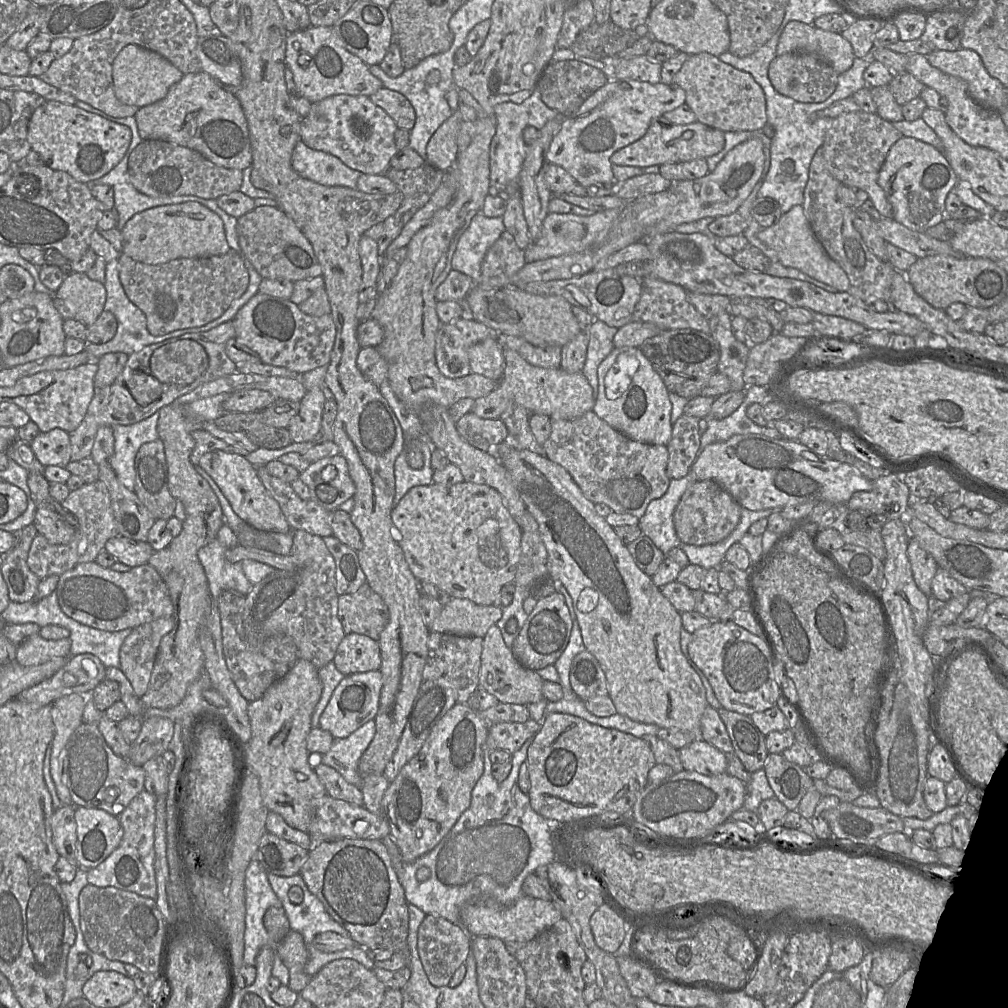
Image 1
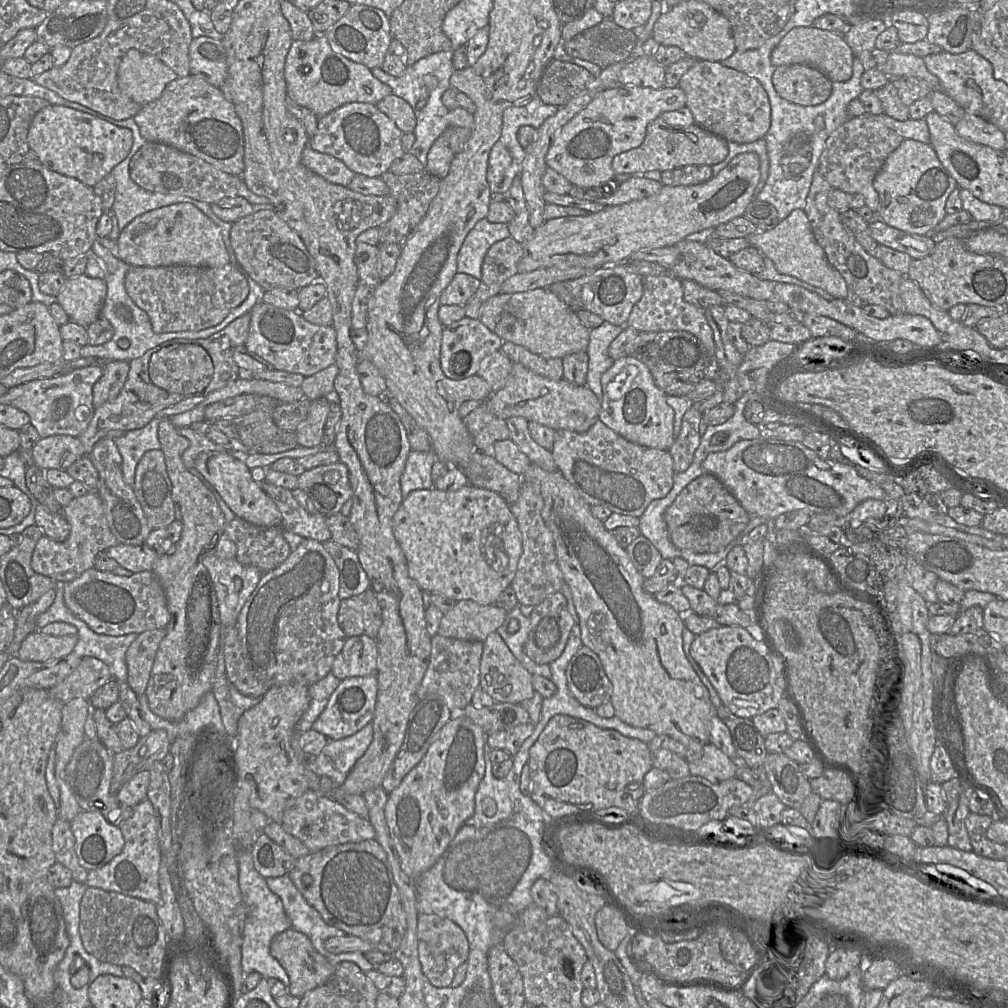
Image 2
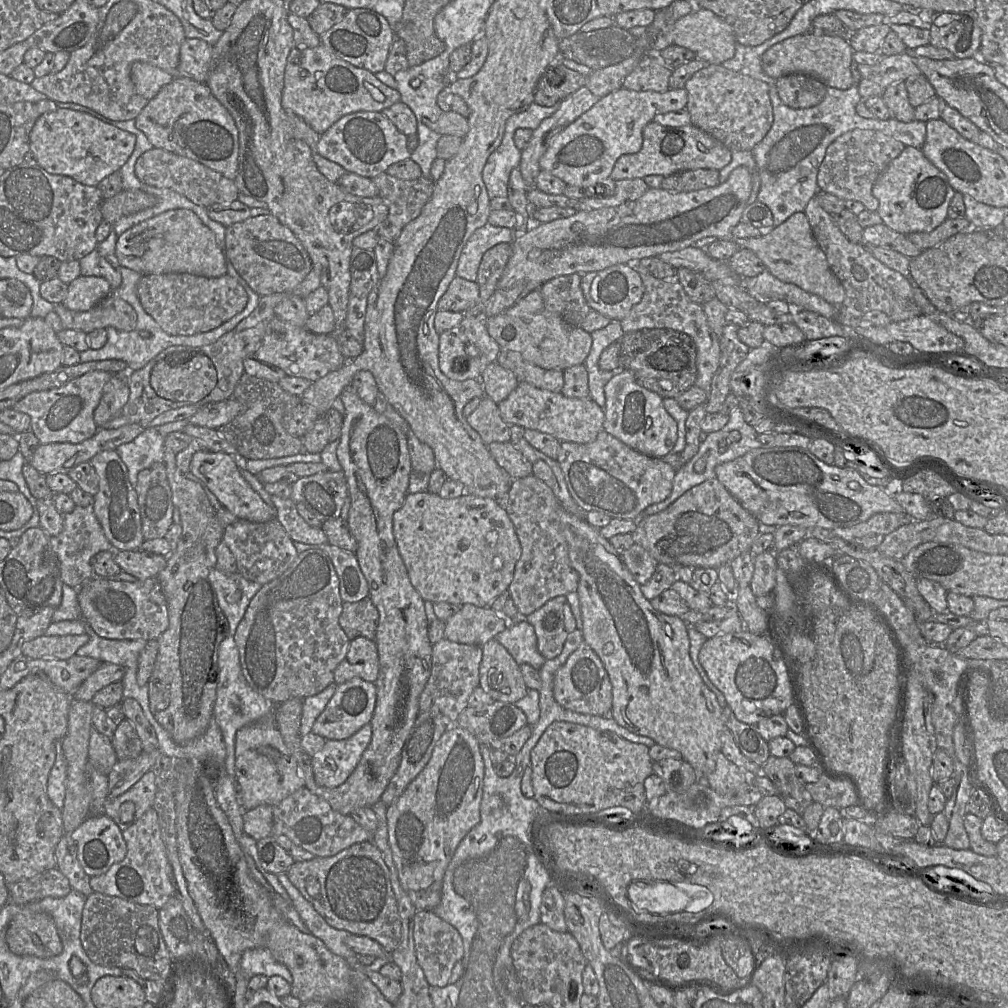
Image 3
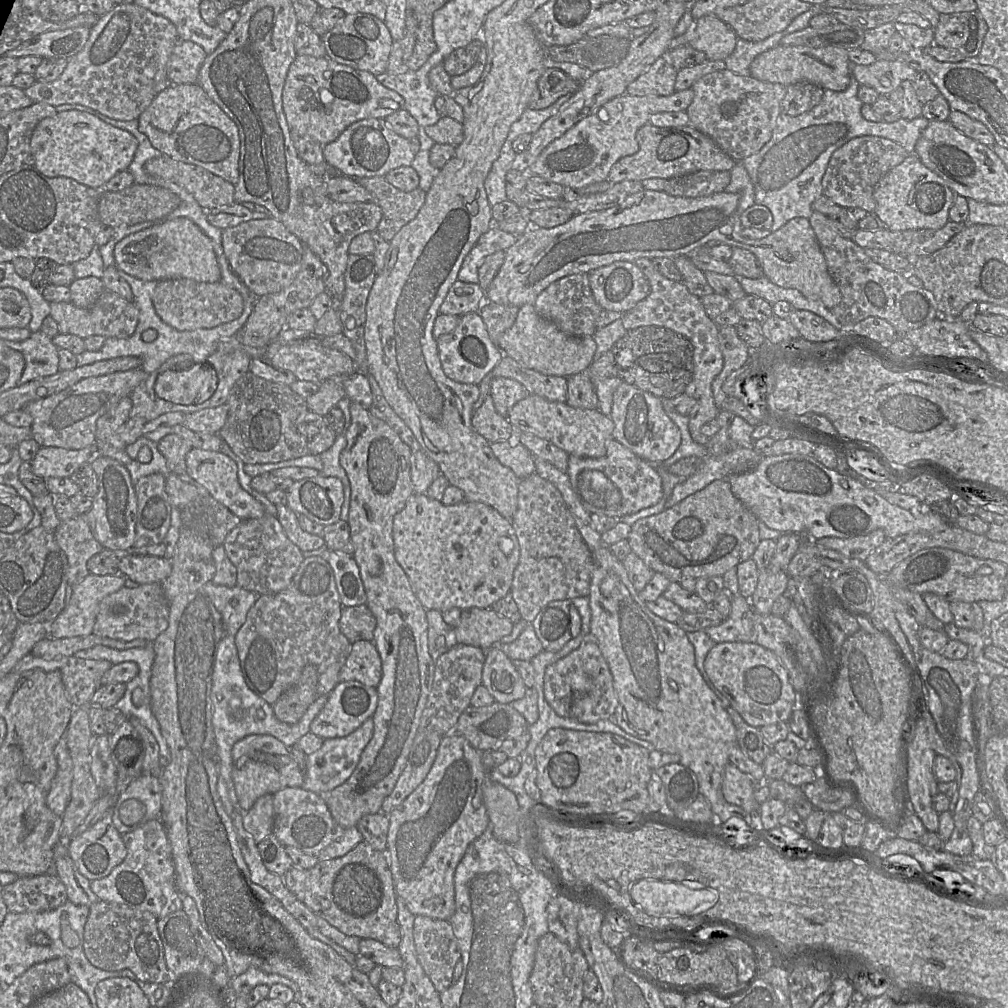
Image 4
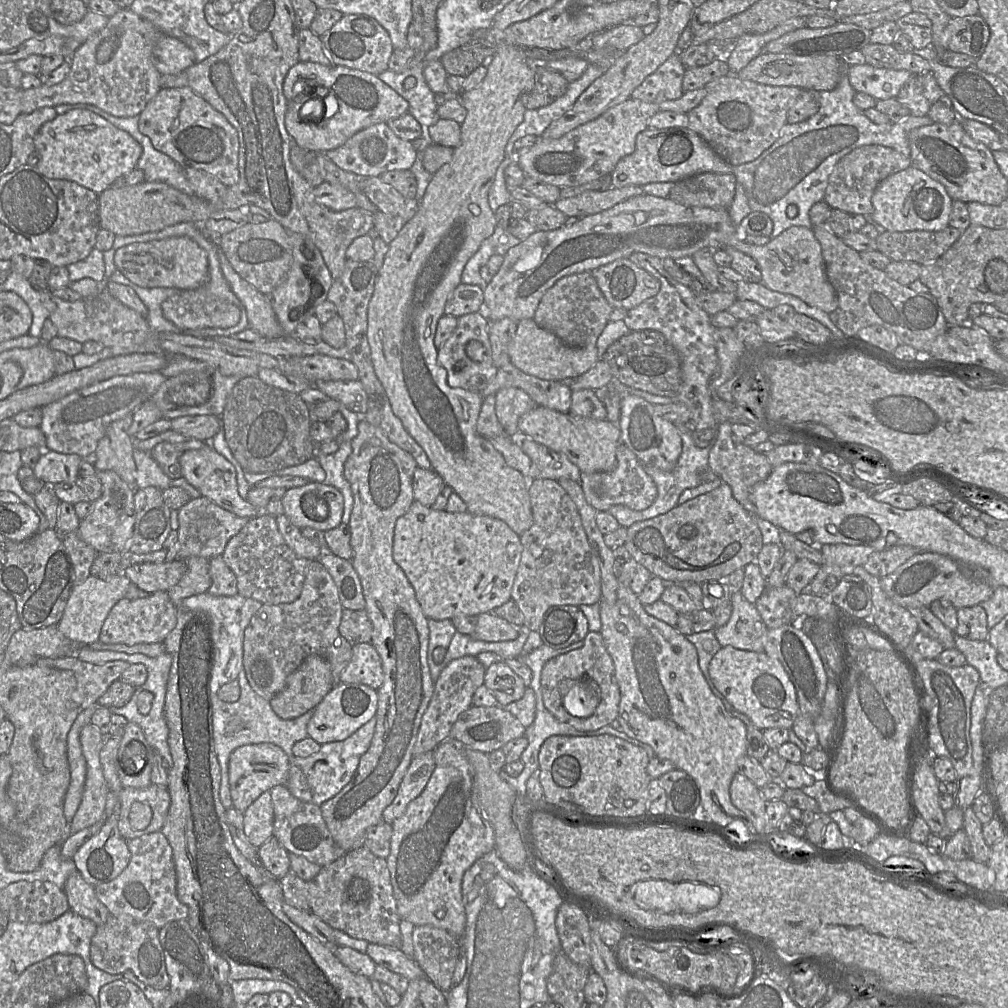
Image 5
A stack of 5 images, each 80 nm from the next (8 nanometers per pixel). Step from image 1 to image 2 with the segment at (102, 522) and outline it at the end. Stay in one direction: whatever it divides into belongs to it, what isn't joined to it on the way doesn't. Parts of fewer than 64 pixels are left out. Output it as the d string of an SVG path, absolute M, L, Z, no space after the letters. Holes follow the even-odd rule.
M90 490L84 496L73 498L63 507L63 515L70 526L68 538L57 542L43 535L37 542L31 558L32 569L55 582L71 582L83 572L94 567L96 555L119 544L110 531L103 508L103 502L97 490Z

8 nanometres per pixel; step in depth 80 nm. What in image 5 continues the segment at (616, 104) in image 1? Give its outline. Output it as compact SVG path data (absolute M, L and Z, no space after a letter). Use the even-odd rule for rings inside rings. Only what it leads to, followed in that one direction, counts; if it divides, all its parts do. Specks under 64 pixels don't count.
M700 88L684 92L678 99L660 103L629 98L609 108L600 117L578 126L558 139L538 138L531 148L520 153L518 165L526 177L559 188L575 187L604 179L609 177L619 160L634 152L637 135L648 128L648 122L654 114L660 111L688 114L701 103L705 94L705 89Z

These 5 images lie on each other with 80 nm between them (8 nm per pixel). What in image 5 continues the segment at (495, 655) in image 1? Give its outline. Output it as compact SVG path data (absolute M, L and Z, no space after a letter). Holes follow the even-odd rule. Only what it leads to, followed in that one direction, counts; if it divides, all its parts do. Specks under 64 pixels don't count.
M504 661L495 662L485 670L483 685L496 698L499 706L520 700L527 688Z

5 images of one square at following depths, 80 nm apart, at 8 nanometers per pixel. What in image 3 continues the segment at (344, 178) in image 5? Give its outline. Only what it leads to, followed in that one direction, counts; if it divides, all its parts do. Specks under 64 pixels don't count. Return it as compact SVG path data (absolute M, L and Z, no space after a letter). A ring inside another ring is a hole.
M382 173L371 178L388 206L386 219L377 227L378 237L394 242L402 229L416 219L432 196L434 182L423 176L414 180L401 180Z

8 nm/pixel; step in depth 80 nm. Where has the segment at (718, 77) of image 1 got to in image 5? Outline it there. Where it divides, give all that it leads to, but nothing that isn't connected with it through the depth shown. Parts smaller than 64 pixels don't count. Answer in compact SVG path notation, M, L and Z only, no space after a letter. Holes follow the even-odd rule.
M729 74L712 80L704 87L706 94L701 103L688 113L688 128L697 133L724 161L738 166L757 159L778 138L787 123L787 112L802 92L798 87L768 86L743 80Z

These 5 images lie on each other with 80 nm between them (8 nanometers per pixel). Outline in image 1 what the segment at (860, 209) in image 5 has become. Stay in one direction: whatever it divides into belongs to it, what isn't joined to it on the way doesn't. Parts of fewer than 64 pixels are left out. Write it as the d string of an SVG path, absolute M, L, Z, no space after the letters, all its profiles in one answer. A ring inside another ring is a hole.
M862 110L840 114L832 120L823 142L823 154L830 174L841 184L868 193L883 218L893 218L893 209L884 190L878 185L878 174L891 146L904 135L877 113Z

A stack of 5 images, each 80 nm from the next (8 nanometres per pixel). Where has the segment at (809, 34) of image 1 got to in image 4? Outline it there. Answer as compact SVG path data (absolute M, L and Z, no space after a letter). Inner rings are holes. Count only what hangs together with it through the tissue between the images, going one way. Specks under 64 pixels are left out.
M777 45L760 55L750 64L750 76L784 86L808 82L824 90L844 91L850 84L848 51L841 48L811 48L806 46Z

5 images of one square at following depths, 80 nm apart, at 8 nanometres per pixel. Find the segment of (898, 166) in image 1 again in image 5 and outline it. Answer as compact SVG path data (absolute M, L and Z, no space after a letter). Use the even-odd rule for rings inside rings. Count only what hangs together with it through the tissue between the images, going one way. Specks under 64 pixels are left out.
M911 165L878 184L872 196L873 211L866 218L889 232L941 231L949 226L952 202L953 199L940 182Z

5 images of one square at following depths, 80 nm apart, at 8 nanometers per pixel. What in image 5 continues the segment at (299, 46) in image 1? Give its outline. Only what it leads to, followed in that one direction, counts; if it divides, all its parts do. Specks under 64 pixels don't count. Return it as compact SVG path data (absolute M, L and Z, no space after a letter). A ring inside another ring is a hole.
M299 61L288 71L283 82L283 94L287 102L285 113L286 130L292 142L309 152L325 153L336 149L357 132L374 124L387 123L391 119L406 114L409 109L408 102L404 98L371 73L353 70L344 66L324 66L314 62ZM315 97L320 98L323 102L323 108L317 111L319 117L313 117L309 121L300 119L300 108ZM324 106L325 110L334 110L334 114L330 117L325 117Z

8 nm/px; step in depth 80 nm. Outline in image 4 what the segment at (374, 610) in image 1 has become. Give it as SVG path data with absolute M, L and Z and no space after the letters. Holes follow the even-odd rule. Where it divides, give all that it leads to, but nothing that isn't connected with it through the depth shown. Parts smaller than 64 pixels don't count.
M367 604L342 605L339 628L351 644L359 640L373 642L375 627L376 618Z

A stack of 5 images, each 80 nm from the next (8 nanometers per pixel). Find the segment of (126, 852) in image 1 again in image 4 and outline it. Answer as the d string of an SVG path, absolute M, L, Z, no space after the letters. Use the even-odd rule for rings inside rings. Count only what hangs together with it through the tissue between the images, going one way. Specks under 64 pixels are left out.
M152 819L122 835L127 855L108 876L92 880L91 890L100 900L152 913L157 919L182 909L176 888L172 848L160 819Z

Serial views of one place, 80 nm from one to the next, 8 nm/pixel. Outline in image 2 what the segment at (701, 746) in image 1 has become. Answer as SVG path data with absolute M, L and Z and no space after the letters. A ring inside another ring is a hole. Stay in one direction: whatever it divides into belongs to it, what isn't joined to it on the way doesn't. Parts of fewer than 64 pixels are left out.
M708 743L703 747L701 758L689 762L689 770L691 775L703 777L717 784L736 777L737 763L714 744Z

